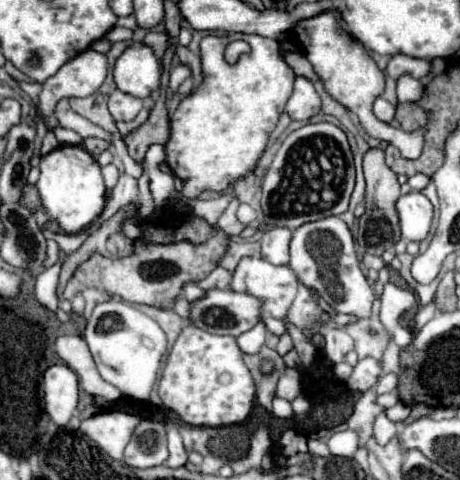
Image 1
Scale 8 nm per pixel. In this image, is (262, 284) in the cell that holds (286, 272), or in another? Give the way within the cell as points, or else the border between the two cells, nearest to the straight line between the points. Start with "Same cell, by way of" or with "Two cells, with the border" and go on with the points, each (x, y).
Same cell, by way of (274, 280)

